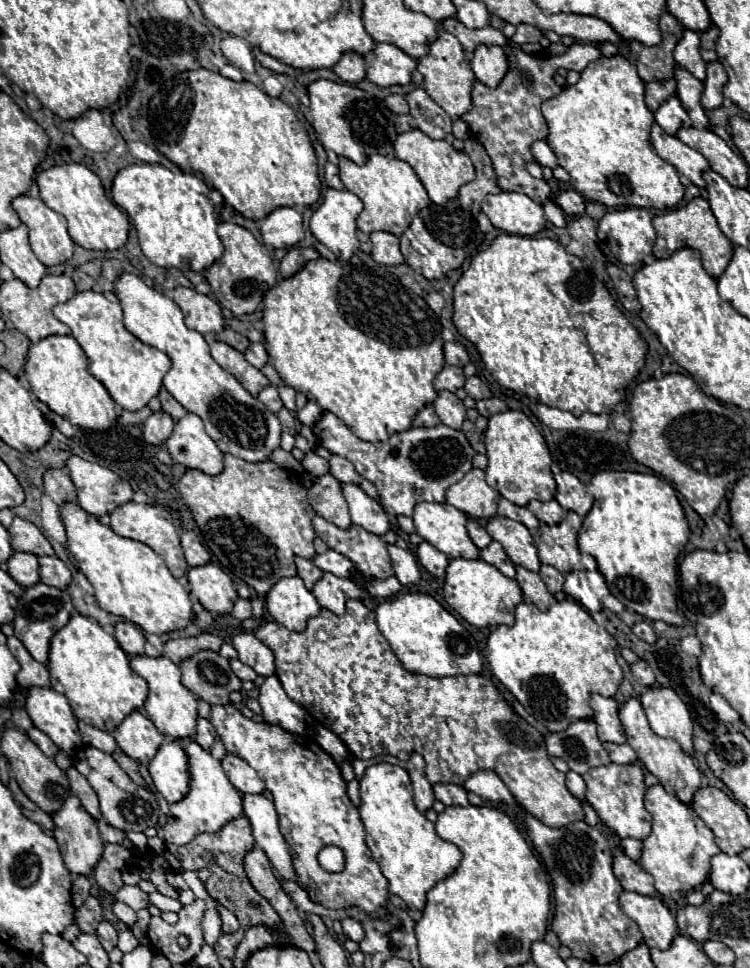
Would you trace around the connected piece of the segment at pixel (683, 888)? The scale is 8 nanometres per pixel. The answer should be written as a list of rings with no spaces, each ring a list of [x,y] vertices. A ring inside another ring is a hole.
[[[661,784],[647,788],[645,808],[653,816],[653,832],[643,840],[643,856],[639,864],[655,878],[655,888],[663,896],[679,900],[709,880],[711,856],[719,854],[719,848],[713,840],[713,832],[699,820],[695,810],[675,794],[669,794]]]

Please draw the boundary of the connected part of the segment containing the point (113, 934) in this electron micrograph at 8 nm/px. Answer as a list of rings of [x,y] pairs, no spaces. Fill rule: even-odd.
[[[103,920],[103,922],[99,924],[99,928],[97,928],[95,934],[99,936],[101,946],[103,946],[107,952],[111,952],[111,950],[117,946],[117,930],[115,930],[109,922]]]

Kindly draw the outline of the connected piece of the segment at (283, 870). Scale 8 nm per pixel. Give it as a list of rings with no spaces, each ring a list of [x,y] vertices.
[[[245,794],[243,796],[243,812],[251,822],[255,846],[261,848],[271,860],[275,872],[283,880],[297,882],[297,874],[293,868],[293,858],[289,846],[279,830],[279,816],[269,798],[263,794]]]

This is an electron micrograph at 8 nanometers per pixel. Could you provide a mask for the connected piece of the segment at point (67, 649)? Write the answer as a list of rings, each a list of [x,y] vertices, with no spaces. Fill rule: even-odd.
[[[73,614],[71,620],[59,632],[55,632],[49,650],[49,674],[53,690],[67,696],[75,718],[83,720],[89,726],[103,728],[105,732],[113,732],[131,712],[141,710],[149,694],[147,682],[131,670],[129,658],[121,650],[119,642],[113,636],[109,636],[95,620],[81,614]]]

